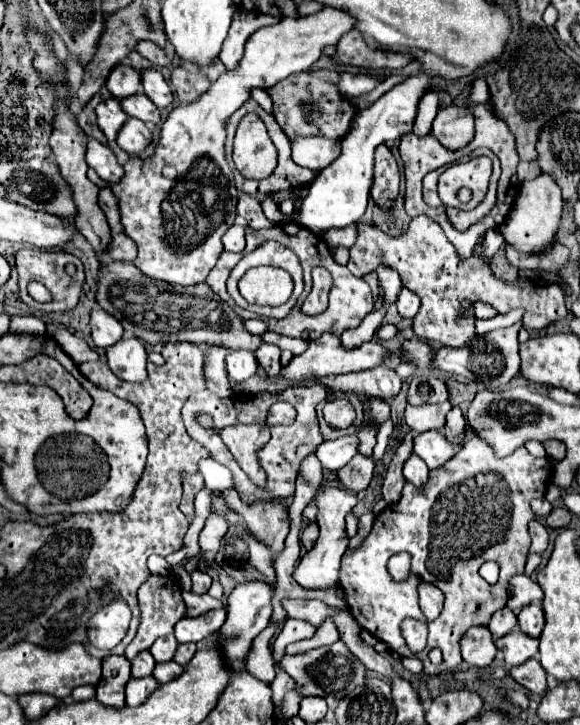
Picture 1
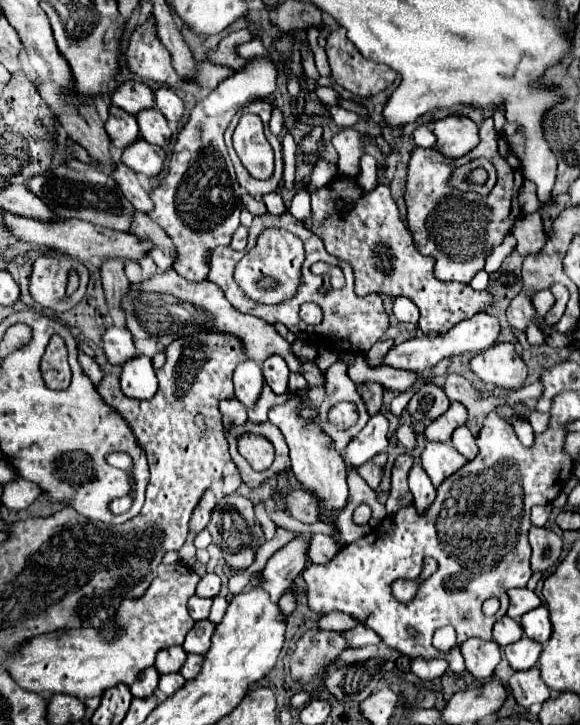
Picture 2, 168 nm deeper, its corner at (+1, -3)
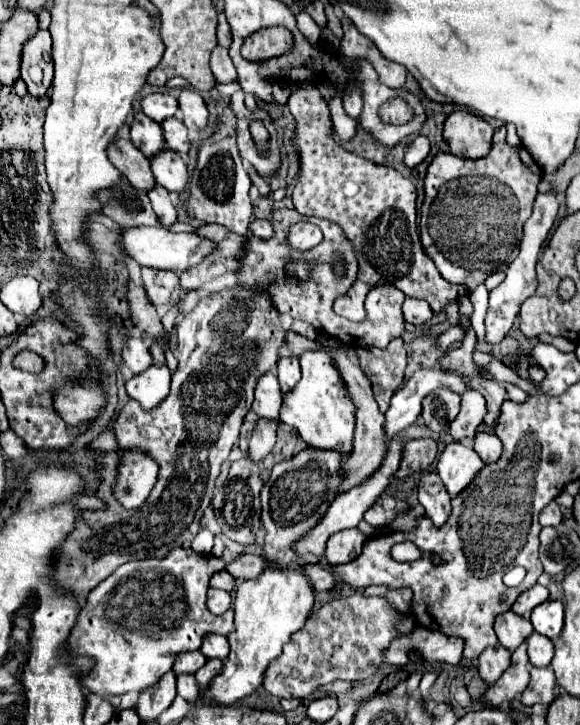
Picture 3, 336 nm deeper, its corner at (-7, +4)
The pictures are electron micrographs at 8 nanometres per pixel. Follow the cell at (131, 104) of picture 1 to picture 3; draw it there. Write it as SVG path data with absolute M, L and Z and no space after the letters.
M168 117L160 123L162 131L164 131L164 141L168 145L168 149L176 151L176 153L186 153L190 143L188 143L188 129L184 127L184 123L180 123L178 117Z

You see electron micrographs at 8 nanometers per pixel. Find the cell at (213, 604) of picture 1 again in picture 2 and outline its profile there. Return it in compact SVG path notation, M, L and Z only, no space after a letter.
M192 596L188 600L188 612L194 620L206 620L208 614L210 614L210 606L212 606L212 600L210 598L198 598L198 596Z

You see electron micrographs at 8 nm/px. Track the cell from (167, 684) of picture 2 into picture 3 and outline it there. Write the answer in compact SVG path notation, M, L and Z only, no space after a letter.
M176 675L176 687L178 687L180 697L184 697L188 703L196 703L200 687L198 687L194 675Z

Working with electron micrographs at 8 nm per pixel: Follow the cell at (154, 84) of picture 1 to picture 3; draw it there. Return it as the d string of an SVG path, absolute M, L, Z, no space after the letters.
M182 87L180 95L178 95L178 107L180 107L180 117L182 123L192 129L192 131L200 131L206 127L208 121L208 109L204 99L200 97L200 93L196 93L190 87Z

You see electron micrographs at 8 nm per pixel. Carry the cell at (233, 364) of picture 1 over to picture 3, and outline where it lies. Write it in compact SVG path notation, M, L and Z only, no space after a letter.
M272 371L262 373L256 379L256 389L254 389L254 403L252 403L252 411L260 417L268 417L268 419L276 419L278 417L278 409L280 409L280 385L278 379Z

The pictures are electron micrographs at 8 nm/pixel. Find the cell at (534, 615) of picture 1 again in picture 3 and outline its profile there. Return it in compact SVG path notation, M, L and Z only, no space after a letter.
M544 601L532 611L530 621L536 633L554 639L560 635L564 625L564 605L560 601Z

